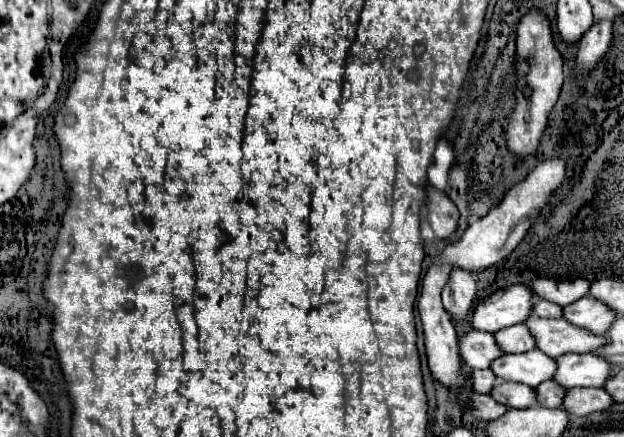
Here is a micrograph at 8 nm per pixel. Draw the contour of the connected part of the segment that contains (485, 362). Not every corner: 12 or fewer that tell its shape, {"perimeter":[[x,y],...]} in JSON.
{"perimeter":[[489,332],[459,338],[459,354],[473,370],[487,368],[503,352]]}

